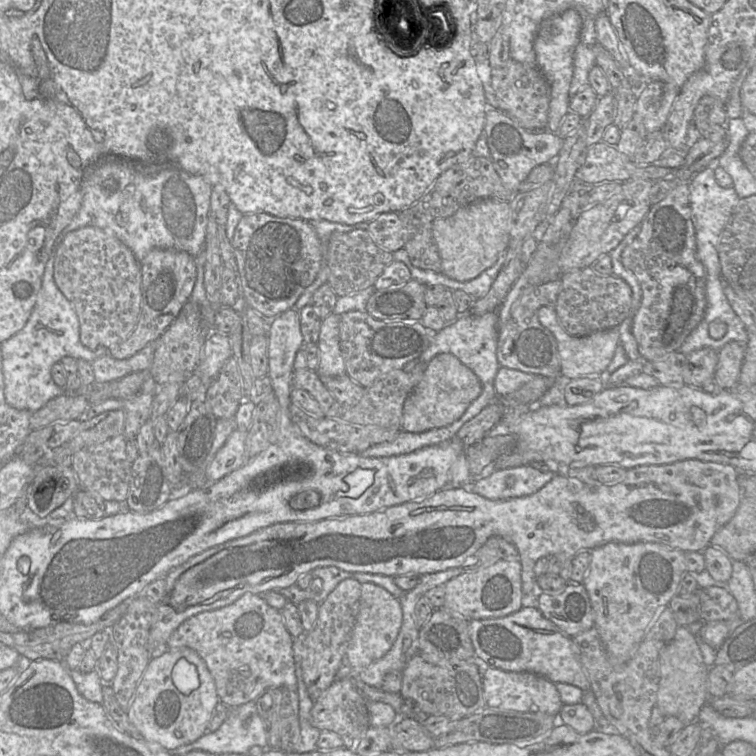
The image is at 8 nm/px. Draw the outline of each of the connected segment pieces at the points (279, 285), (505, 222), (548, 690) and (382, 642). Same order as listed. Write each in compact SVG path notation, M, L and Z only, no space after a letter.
M268 213L244 214L231 245L245 303L267 321L294 308L300 295L320 271L321 243L313 225L303 219L280 218Z
M480 199L457 210L448 218L433 221L433 237L441 257L441 273L467 282L493 266L510 243L511 208L508 202Z
M489 667L481 677L486 707L505 711L540 712L557 716L564 705L556 685L532 672L511 672Z
M361 584L359 611L346 651L345 663L352 669L364 669L381 659L397 639L402 620L403 613L399 599L378 585Z

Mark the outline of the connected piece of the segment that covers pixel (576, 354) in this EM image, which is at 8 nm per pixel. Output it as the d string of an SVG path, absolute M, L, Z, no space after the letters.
M541 307L538 310L539 322L548 329L556 339L560 359L560 375L564 380L580 377L601 377L611 362L620 343L618 328L595 332L585 337L570 336L561 326L553 308Z

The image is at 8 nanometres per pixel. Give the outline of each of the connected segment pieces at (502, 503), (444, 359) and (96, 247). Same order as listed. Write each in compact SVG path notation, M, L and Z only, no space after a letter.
M689 459L675 462L667 465L643 465L627 470L623 479L616 483L602 484L595 487L585 486L580 491L573 493L569 490L570 480L565 473L556 473L554 477L545 484L540 490L535 493L523 496L514 497L504 500L489 500L470 490L464 488L445 487L444 489L426 497L422 500L406 502L400 505L391 506L383 510L360 515L339 516L323 519L317 522L283 522L276 523L271 526L262 528L248 536L233 539L223 544L211 547L188 559L180 566L171 570L166 576L165 596L160 603L157 604L155 619L150 629L150 650L151 656L160 653L166 649L166 643L171 634L188 618L197 615L204 611L210 611L227 606L246 593L264 594L268 591L273 591L280 588L288 588L296 584L298 578L304 574L310 573L312 570L320 567L336 567L343 571L353 573L370 573L379 574L388 577L396 577L402 575L425 575L444 570L461 567L468 557L474 555L478 549L492 536L500 536L511 542L517 549L519 557L518 561L521 564L521 580L522 593L526 595L539 596L540 591L536 586L534 575L534 565L541 557L556 556L561 564L559 577L566 582L569 582L572 571L572 560L576 554L582 550L592 550L609 542L619 543L637 543L651 542L666 545L671 549L680 550L683 552L703 552L709 545L712 537L734 517L742 498L741 474L735 467L728 464L715 462L704 462L696 459Z
M439 354L427 364L420 382L404 402L401 430L422 433L450 425L464 414L481 391L478 377L457 357Z
M85 226L68 233L62 240L54 262L54 281L73 306L79 321L81 343L91 350L122 343L134 330L141 311L141 263L133 252L113 234Z

